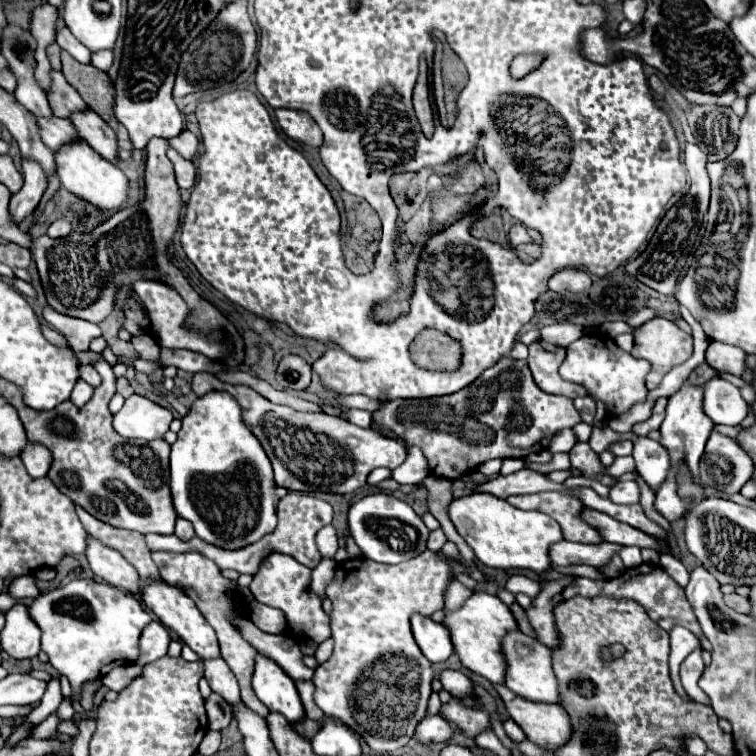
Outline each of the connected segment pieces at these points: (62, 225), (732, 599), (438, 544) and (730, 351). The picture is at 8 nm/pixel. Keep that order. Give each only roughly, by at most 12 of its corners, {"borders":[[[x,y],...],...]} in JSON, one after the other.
{"borders":[[[64,218],[48,228],[50,238],[64,238],[70,234],[70,222]],[[726,594],[726,602],[732,610],[746,612],[750,602],[738,594]],[[440,528],[430,532],[428,548],[440,552],[446,536]],[[710,342],[706,362],[718,372],[740,376],[746,354],[724,342]]]}

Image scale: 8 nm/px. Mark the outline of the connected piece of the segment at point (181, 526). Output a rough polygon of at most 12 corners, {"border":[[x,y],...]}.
{"border":[[184,518],[176,520],[176,532],[180,540],[194,538],[194,528]]}

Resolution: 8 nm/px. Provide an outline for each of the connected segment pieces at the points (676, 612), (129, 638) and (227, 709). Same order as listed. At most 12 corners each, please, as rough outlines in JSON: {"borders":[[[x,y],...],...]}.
{"borders":[[[640,564],[612,580],[576,578],[562,592],[636,600],[664,630],[700,624],[660,566]],[[86,578],[28,614],[70,680],[136,662],[154,620],[136,596]],[[216,692],[206,698],[208,728],[222,730],[232,722],[232,706]]]}

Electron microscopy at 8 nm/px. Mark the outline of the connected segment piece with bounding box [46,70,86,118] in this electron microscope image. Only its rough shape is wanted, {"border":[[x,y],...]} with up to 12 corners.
{"border":[[50,70],[46,98],[54,116],[68,118],[86,102]]}

